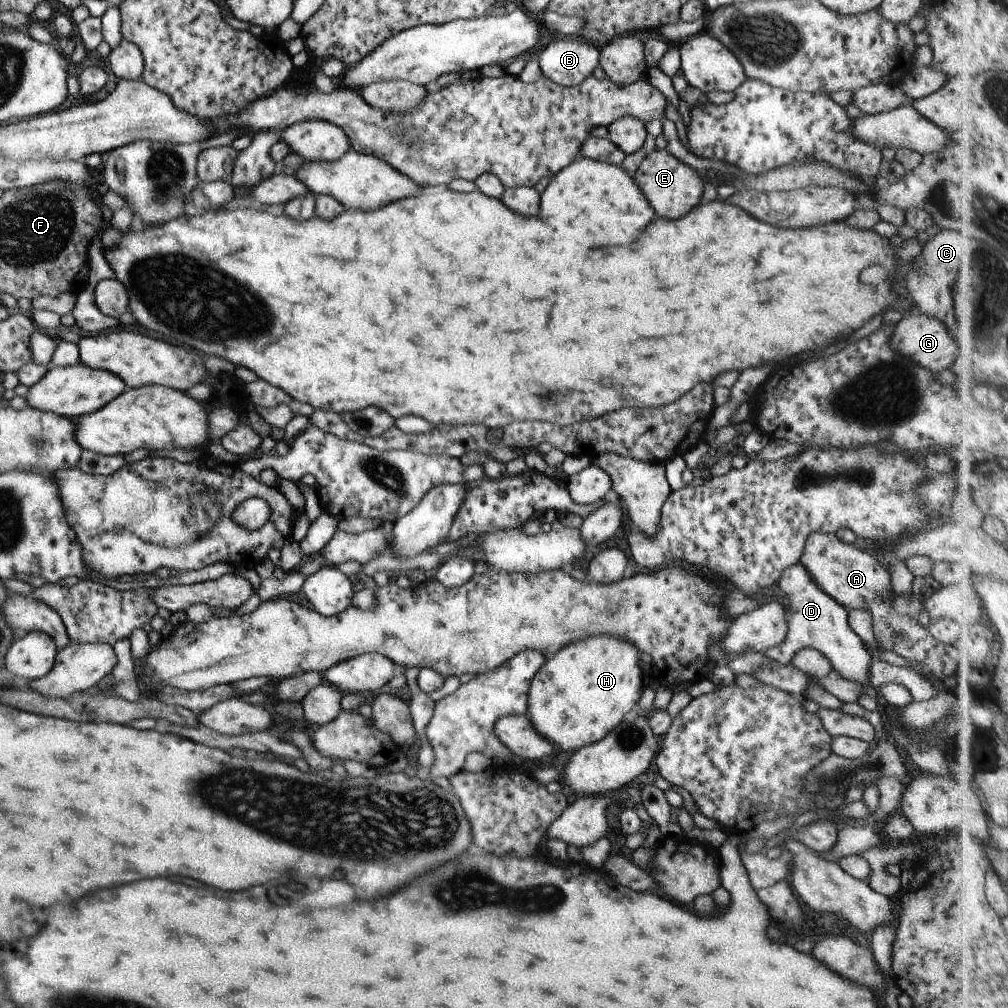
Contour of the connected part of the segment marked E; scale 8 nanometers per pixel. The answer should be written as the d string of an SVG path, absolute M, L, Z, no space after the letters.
M654 148L650 152L643 152L643 154L643 160L631 174L631 177L657 216L667 218L667 220L675 220L675 218L681 218L683 214L687 214L687 210L699 205L698 202L703 191L703 180L696 171L677 161L665 149L657 150Z

